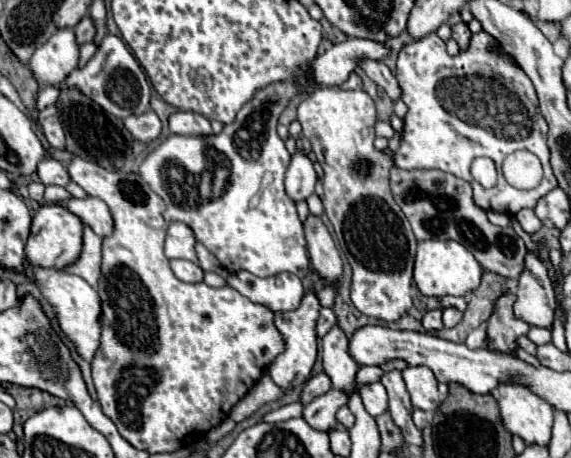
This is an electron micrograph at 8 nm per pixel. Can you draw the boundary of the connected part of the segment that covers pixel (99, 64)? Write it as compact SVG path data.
M107 34L99 44L95 56L83 68L75 68L65 80L61 80L55 86L77 88L81 94L85 94L87 98L97 102L105 112L117 118L127 118L131 114L143 114L149 110L151 86L149 86L147 74L143 72L141 64L135 60L127 44L115 34Z

